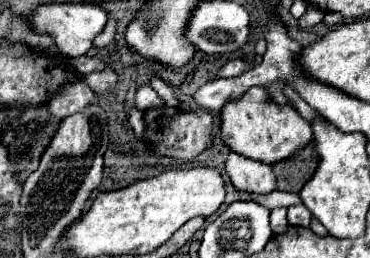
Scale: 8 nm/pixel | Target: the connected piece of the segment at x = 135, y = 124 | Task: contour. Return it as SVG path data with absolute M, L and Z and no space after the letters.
M137 107L129 109L129 125L137 137L143 135L143 113Z

